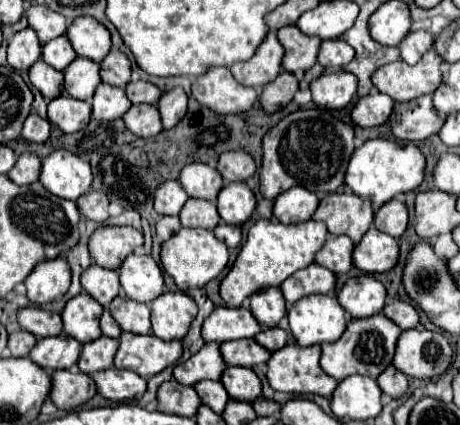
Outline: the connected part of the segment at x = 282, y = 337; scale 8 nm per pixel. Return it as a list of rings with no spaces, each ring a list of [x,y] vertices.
[[[269,327],[269,329],[263,329],[261,333],[257,333],[255,341],[269,351],[277,351],[277,349],[285,347],[287,333],[281,327]]]

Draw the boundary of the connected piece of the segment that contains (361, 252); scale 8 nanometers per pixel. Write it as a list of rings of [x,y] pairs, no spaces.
[[[371,227],[363,235],[361,243],[357,243],[353,249],[353,265],[369,275],[391,271],[397,263],[397,257],[399,257],[397,241],[375,227]]]

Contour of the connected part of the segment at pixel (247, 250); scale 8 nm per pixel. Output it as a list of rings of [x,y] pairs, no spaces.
[[[259,219],[247,233],[247,239],[229,269],[229,273],[219,283],[219,295],[227,307],[241,307],[241,301],[249,297],[253,291],[265,287],[279,287],[289,275],[299,269],[305,269],[313,263],[315,253],[327,239],[323,221],[305,221],[297,225],[283,225],[273,219]]]

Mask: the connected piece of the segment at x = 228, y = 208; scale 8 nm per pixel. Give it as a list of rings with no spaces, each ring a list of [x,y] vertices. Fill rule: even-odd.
[[[243,181],[223,185],[217,195],[217,213],[229,225],[243,225],[255,211],[255,195]]]

